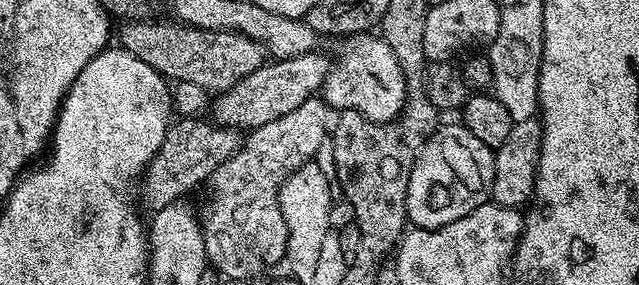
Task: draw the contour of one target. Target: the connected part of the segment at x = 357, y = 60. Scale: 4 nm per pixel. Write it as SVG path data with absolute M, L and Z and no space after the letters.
M377 34L350 36L344 41L344 44L345 53L335 60L325 79L323 99L326 105L333 110L350 108L377 124L387 124L390 120L397 119L401 114L401 107L405 105L405 79L403 70L399 70L399 58L391 54L391 46L387 46L387 42Z

